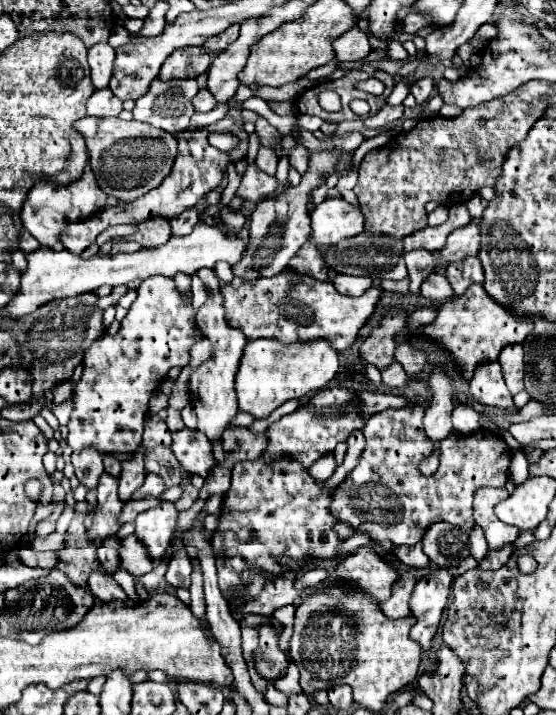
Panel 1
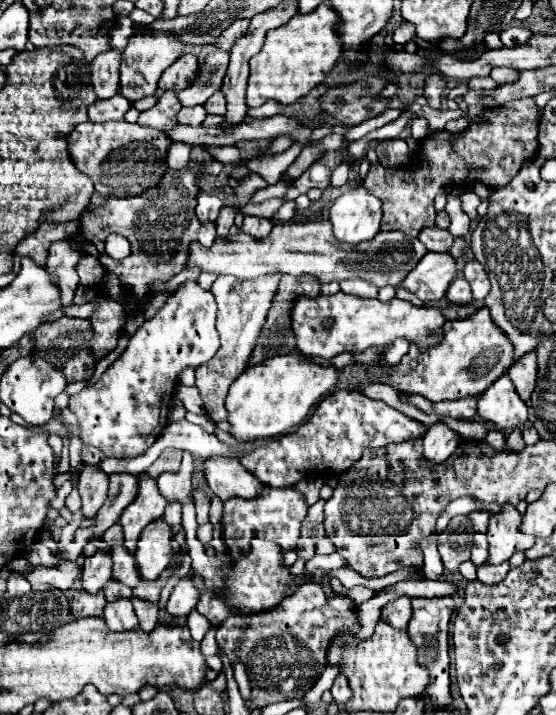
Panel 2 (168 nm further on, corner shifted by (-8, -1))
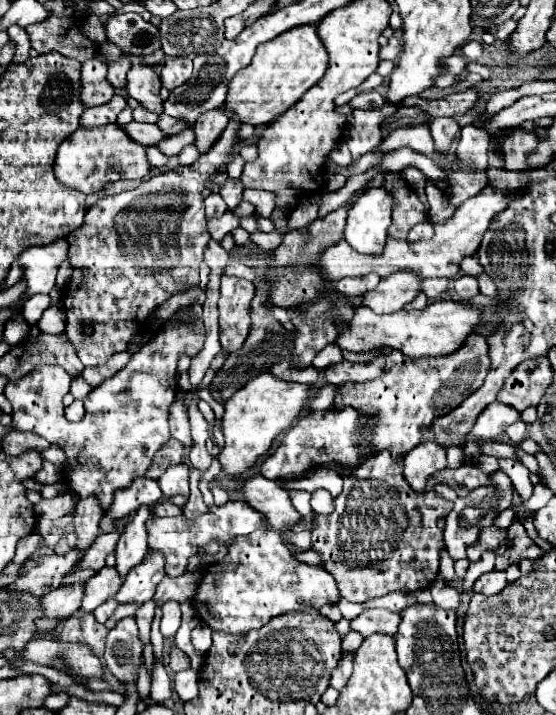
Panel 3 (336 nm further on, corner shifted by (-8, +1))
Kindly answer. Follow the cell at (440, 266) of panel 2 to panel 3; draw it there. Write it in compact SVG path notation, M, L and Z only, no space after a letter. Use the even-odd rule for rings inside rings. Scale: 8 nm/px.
M409 271L393 273L387 279L381 279L377 289L365 293L361 305L369 307L379 315L395 313L403 309L405 303L413 301L419 295L419 281L421 279Z

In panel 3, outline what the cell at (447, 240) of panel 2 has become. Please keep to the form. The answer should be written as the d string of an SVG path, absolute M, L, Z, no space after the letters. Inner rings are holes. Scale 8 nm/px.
M419 223L419 225L415 225L415 227L411 229L409 239L411 239L411 241L417 241L417 239L431 239L433 235L435 235L435 231L433 231L433 225L431 225L431 223Z

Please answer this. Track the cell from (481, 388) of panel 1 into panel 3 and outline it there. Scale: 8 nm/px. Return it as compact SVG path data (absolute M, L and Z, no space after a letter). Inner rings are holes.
M493 401L487 405L487 409L477 417L477 423L473 429L467 433L465 441L465 461L467 463L479 463L481 457L481 443L485 441L495 441L505 429L519 421L521 415L515 409L509 409L509 405L501 405L499 401Z

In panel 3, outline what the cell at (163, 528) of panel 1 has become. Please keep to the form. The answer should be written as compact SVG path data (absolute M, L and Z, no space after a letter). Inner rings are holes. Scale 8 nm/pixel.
M149 553L145 561L137 565L137 569L129 571L115 599L119 603L143 605L153 599L153 589L163 577L165 577L165 561L161 561L161 553Z

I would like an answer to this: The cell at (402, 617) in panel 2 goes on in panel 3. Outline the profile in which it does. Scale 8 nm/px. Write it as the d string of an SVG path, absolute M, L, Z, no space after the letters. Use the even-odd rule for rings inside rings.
M367 609L351 621L351 629L363 637L369 637L373 633L383 633L393 637L397 633L399 619L401 619L399 613L393 613L387 609Z

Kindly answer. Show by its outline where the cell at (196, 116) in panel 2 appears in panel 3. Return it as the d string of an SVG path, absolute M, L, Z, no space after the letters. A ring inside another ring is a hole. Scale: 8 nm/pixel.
M159 115L159 121L157 121L157 127L163 131L165 137L173 137L177 133L181 133L185 129L185 125L181 125L181 121L173 121L173 117L169 115Z

